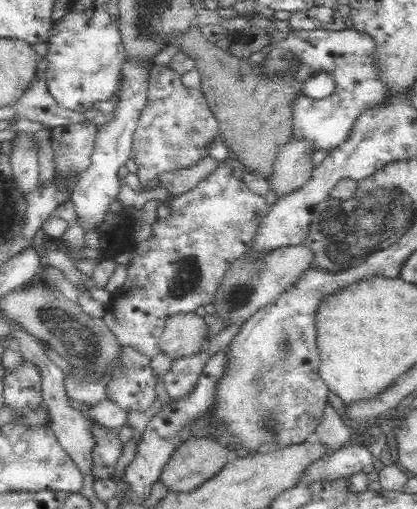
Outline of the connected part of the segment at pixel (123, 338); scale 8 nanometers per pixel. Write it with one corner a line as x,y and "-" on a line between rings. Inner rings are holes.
227,160
219,161
219,165
212,171
212,173
205,177
202,181
198,183
196,187
189,189
186,193
181,193
180,195
173,195
167,191
162,185
152,188
151,190
138,191
135,192
129,185
125,182
122,182
120,185
120,191
118,194
118,200
124,206
135,206
139,208
147,202
147,200
153,198
160,200
161,203
166,203
170,206
170,215
160,224
157,224
152,230
152,236
149,237
145,242
140,242
139,245
135,246
135,254
131,258
129,264
126,267
126,278
124,285
119,293
113,296
112,300
106,305
106,313
103,315
104,323
109,327
109,330
113,331
113,334
116,334
118,341
122,344
123,347
129,347
131,349
137,350
137,352
146,356
149,360
162,352
160,347
160,342
162,339
162,332
164,326
169,317
179,313
192,313
195,308
199,306
204,306
209,308
209,305
215,299
219,285
223,280
226,270
229,268
231,262
237,260
240,256
243,256
245,252
248,252
252,248
253,243
256,242
257,229
260,228
262,223
262,218
268,213
268,207
266,201
263,197
256,195
251,192
251,189
246,186
246,182
243,182
241,179
238,179
232,175
232,167
226,164

